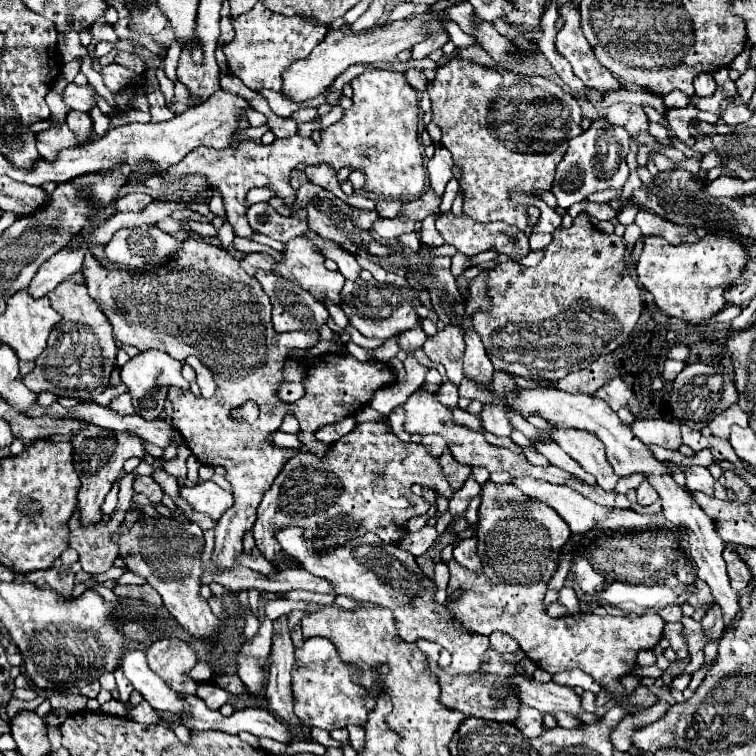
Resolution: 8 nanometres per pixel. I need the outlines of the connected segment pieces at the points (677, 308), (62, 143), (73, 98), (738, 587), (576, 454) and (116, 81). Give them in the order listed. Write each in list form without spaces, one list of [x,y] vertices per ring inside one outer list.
[[[706,235],[700,243],[670,245],[662,237],[646,237],[640,261],[636,265],[638,281],[654,295],[656,305],[672,317],[688,323],[700,323],[726,307],[724,291],[734,283],[746,265],[746,253],[740,243],[726,237]]]
[[[66,125],[50,127],[42,133],[38,133],[36,137],[38,137],[38,151],[40,151],[40,155],[44,155],[44,159],[56,159],[56,155],[62,149],[82,145],[82,143],[76,143],[76,135],[72,135]]]
[[[70,83],[70,85],[64,89],[62,97],[64,97],[64,101],[66,101],[72,109],[76,109],[76,111],[86,111],[86,113],[88,113],[92,107],[96,107],[94,89],[92,89],[90,85],[78,87],[78,85]]]
[[[726,545],[724,561],[728,563],[728,575],[730,575],[730,581],[732,581],[732,589],[738,591],[738,593],[744,593],[748,589],[748,585],[752,583],[750,567],[740,559],[740,555],[736,555],[732,545]]]
[[[556,429],[554,441],[588,473],[592,473],[604,491],[614,491],[620,477],[612,471],[604,445],[592,433],[578,429]]]
[[[108,65],[108,67],[102,67],[102,77],[104,77],[104,83],[106,87],[116,93],[120,91],[120,87],[128,87],[128,79],[132,79],[134,71],[122,67],[122,65]]]

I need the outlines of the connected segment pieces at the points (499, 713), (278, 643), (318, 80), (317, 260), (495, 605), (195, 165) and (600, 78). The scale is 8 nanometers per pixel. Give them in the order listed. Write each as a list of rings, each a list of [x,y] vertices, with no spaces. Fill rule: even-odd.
[[[492,647],[486,651],[486,677],[480,675],[456,675],[456,677],[444,677],[440,675],[440,701],[456,711],[462,711],[464,715],[494,719],[494,721],[510,721],[514,719],[514,707],[518,705],[518,699],[514,695],[512,683],[508,683],[508,675],[514,673],[514,669],[502,665],[500,653]]]
[[[282,615],[274,621],[274,635],[272,635],[272,653],[270,653],[272,665],[270,675],[266,683],[266,697],[268,707],[274,715],[278,715],[288,725],[300,725],[296,719],[292,707],[292,685],[290,685],[290,673],[294,667],[294,645],[288,633],[288,617]]]
[[[416,15],[416,19],[412,19],[412,21],[390,21],[382,27],[374,27],[360,35],[344,35],[342,31],[330,31],[326,35],[326,39],[306,59],[292,63],[288,67],[288,71],[284,71],[284,93],[282,95],[286,99],[290,99],[292,103],[304,103],[308,99],[314,99],[314,97],[322,95],[332,85],[332,81],[342,71],[346,71],[350,65],[374,63],[374,61],[394,61],[400,51],[410,49],[412,45],[426,39],[426,35],[430,35],[434,31],[442,31],[442,29],[444,29],[444,23],[440,23],[440,19],[428,21],[428,25],[424,27],[422,15]]]
[[[294,237],[286,243],[284,261],[276,263],[274,271],[310,291],[318,301],[328,297],[336,305],[346,281],[338,271],[328,271],[324,267],[324,257],[316,253],[312,249],[312,243],[304,237]]]
[[[488,481],[482,485],[482,503],[478,509],[476,539],[478,539],[478,553],[482,559],[480,575],[460,567],[456,559],[450,559],[446,563],[450,569],[446,607],[452,613],[452,617],[462,623],[464,629],[468,629],[470,633],[478,633],[478,635],[490,635],[492,631],[504,631],[512,635],[520,643],[520,649],[526,653],[526,657],[532,659],[540,669],[548,671],[550,675],[566,671],[566,669],[582,669],[584,673],[592,675],[594,681],[600,683],[604,691],[614,695],[618,703],[632,703],[632,711],[628,711],[628,715],[636,715],[652,707],[658,701],[658,697],[642,683],[632,691],[632,695],[626,695],[626,689],[620,683],[622,677],[630,675],[636,669],[636,655],[644,649],[654,649],[656,643],[662,639],[664,621],[656,611],[650,609],[644,615],[630,613],[630,617],[612,617],[612,615],[598,617],[594,613],[568,615],[560,619],[548,617],[546,607],[544,607],[544,595],[548,589],[548,581],[556,573],[556,567],[558,567],[556,561],[562,555],[562,549],[570,539],[568,525],[564,523],[564,519],[560,519],[560,515],[556,515],[556,511],[552,511],[552,507],[534,501],[530,503],[530,497],[524,495],[516,487],[494,485]],[[508,501],[520,501],[520,507],[512,507]],[[456,591],[462,591],[462,593],[454,597]]]
[[[366,71],[364,75],[356,77],[352,81],[352,107],[342,113],[342,119],[328,129],[322,131],[320,143],[316,143],[312,137],[302,137],[302,135],[292,135],[288,139],[276,139],[272,145],[256,145],[252,141],[240,141],[238,145],[232,145],[224,151],[216,151],[210,147],[198,147],[190,155],[186,155],[176,167],[172,165],[168,171],[156,173],[162,181],[176,181],[182,179],[184,175],[194,175],[200,173],[208,179],[210,187],[216,187],[222,193],[224,205],[226,205],[226,215],[230,225],[234,227],[238,237],[248,239],[252,235],[252,229],[246,221],[246,193],[252,187],[270,187],[278,193],[280,199],[284,199],[288,205],[294,201],[296,191],[290,187],[290,171],[298,167],[300,163],[304,165],[328,165],[334,171],[340,171],[342,167],[350,167],[354,171],[362,171],[366,175],[366,185],[364,191],[382,195],[386,199],[414,199],[424,191],[424,163],[422,163],[422,151],[420,151],[420,141],[418,141],[418,127],[420,127],[420,109],[418,109],[418,93],[406,83],[404,73],[392,73],[392,71]]]
[[[566,1],[564,5],[558,5],[558,15],[564,21],[564,25],[558,31],[556,49],[560,55],[564,55],[570,61],[574,73],[584,81],[584,85],[600,93],[624,89],[624,85],[606,67],[602,67],[596,61],[592,47],[588,45],[588,41],[580,31],[580,13],[574,1]]]

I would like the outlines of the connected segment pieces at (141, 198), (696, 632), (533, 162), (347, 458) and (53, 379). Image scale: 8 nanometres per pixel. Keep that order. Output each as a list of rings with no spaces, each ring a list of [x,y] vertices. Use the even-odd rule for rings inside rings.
[[[130,193],[130,195],[126,195],[126,197],[122,197],[122,199],[118,199],[118,211],[134,211],[134,213],[138,213],[138,211],[142,211],[148,203],[152,203],[154,199],[150,197],[150,195],[144,195],[144,193]]]
[[[682,617],[682,631],[684,631],[684,641],[690,649],[690,661],[686,665],[686,673],[694,673],[700,669],[700,665],[704,663],[702,659],[705,659],[702,649],[706,645],[706,637],[702,635],[702,627],[698,621],[694,621],[692,617]]]
[[[460,57],[450,59],[446,65],[436,69],[436,77],[426,81],[426,85],[432,99],[432,121],[442,129],[442,145],[452,153],[454,163],[462,169],[460,187],[464,189],[464,213],[474,221],[506,221],[524,231],[528,225],[526,207],[512,205],[510,189],[518,187],[532,195],[534,189],[552,187],[556,167],[560,159],[564,159],[568,141],[582,133],[582,109],[578,101],[544,77],[524,77],[504,67],[482,67]],[[534,97],[554,97],[554,101],[538,101]]]
[[[360,423],[352,433],[334,443],[320,463],[312,453],[296,453],[286,463],[258,507],[258,519],[254,523],[256,547],[278,569],[286,561],[298,563],[276,543],[274,533],[284,527],[302,527],[304,541],[312,551],[330,551],[348,545],[366,533],[376,533],[388,545],[400,545],[408,531],[408,519],[422,516],[430,508],[410,487],[416,481],[440,479],[446,477],[438,459],[432,459],[422,445],[398,441],[386,423]],[[322,471],[334,475],[320,475]]]
[[[64,281],[48,293],[48,299],[52,307],[62,315],[62,319],[52,329],[48,347],[36,359],[34,371],[24,377],[24,385],[34,393],[50,391],[58,397],[92,399],[110,387],[110,375],[116,367],[118,349],[112,337],[112,325],[96,301],[88,295],[84,283]]]

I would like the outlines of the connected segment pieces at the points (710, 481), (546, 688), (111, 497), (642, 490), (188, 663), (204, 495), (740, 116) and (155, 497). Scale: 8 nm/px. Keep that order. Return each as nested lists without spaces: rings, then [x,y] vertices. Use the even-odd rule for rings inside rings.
[[[686,467],[684,475],[686,475],[686,487],[690,491],[714,495],[714,477],[706,467]]]
[[[510,675],[510,681],[516,687],[516,695],[520,703],[534,707],[540,713],[566,711],[574,715],[582,711],[580,697],[574,693],[572,687],[564,687],[554,681],[538,683],[536,679],[528,679],[526,675]]]
[[[116,481],[113,484],[112,489],[107,494],[107,496],[105,498],[105,501],[101,506],[101,511],[104,514],[111,515],[114,512],[114,510],[115,510],[116,506],[117,506],[116,497],[117,497],[118,488],[119,488],[119,482]]]
[[[642,481],[642,483],[638,485],[636,495],[638,495],[638,503],[640,503],[642,507],[648,507],[648,505],[652,505],[652,503],[656,503],[656,501],[658,501],[656,489],[654,489],[648,481]]]
[[[164,637],[148,649],[146,657],[148,657],[150,669],[160,679],[164,679],[164,683],[170,689],[174,689],[178,693],[186,693],[186,695],[196,693],[198,685],[186,677],[186,673],[198,661],[192,645],[188,645],[176,637]]]
[[[206,481],[194,487],[182,487],[182,497],[200,513],[210,515],[212,519],[220,519],[220,515],[232,507],[234,497],[230,491],[224,491],[214,481]]]
[[[730,103],[728,109],[720,115],[720,119],[722,119],[724,123],[728,123],[728,125],[744,123],[744,121],[748,121],[750,117],[752,117],[752,113],[750,113],[746,107],[742,107],[742,105],[734,105],[734,103]]]
[[[138,475],[138,477],[134,479],[134,493],[146,495],[152,505],[160,505],[160,503],[162,503],[162,489],[160,489],[160,485],[158,485],[152,477],[142,477],[142,475]]]

